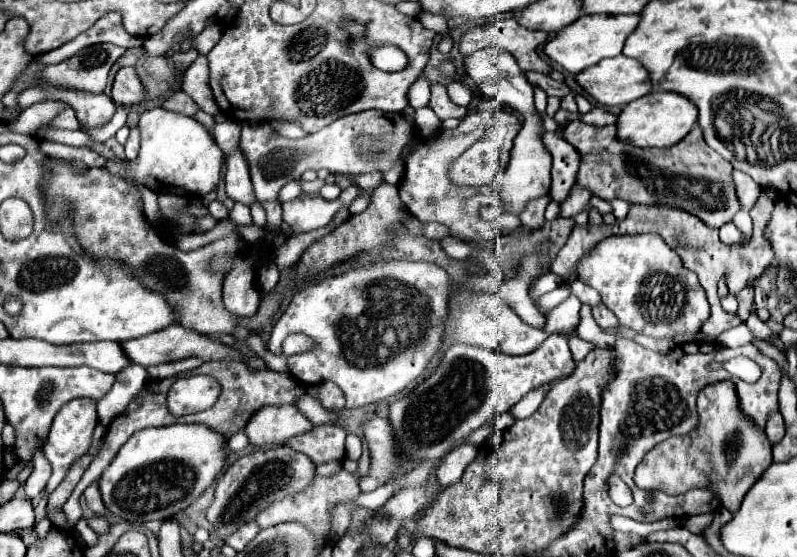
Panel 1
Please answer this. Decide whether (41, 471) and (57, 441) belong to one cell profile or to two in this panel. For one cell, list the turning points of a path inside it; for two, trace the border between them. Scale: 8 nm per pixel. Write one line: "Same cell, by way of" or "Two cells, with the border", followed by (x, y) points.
Two cells, with the border (42, 450), (44, 451), (45, 457), (47, 458), (49, 465), (51, 466), (51, 476), (49, 477), (47, 484), (45, 485), (43, 495)

